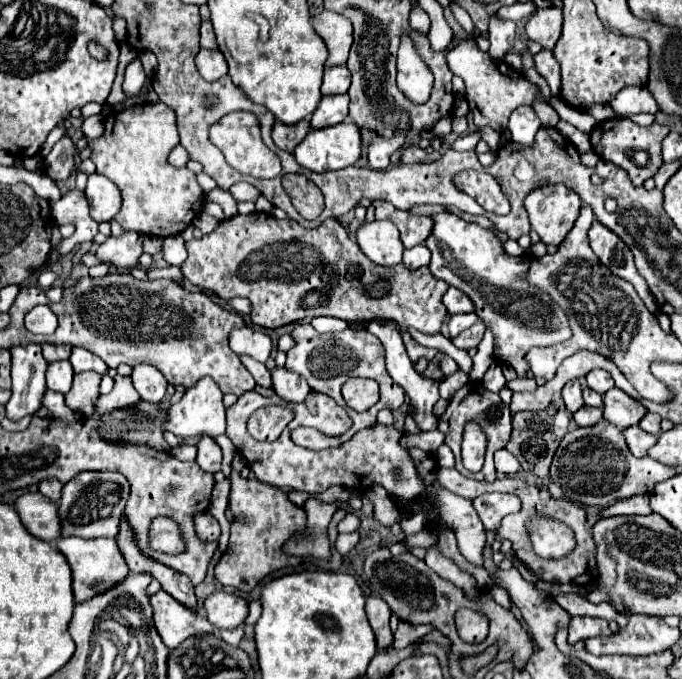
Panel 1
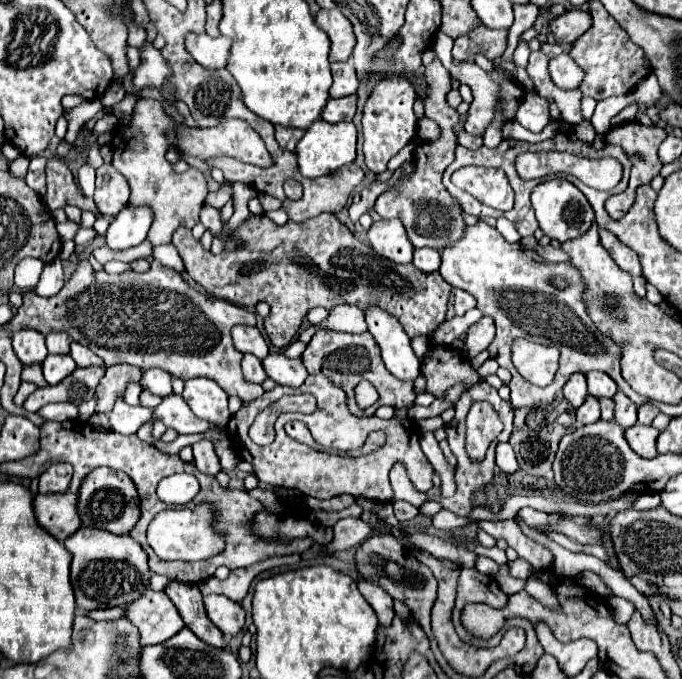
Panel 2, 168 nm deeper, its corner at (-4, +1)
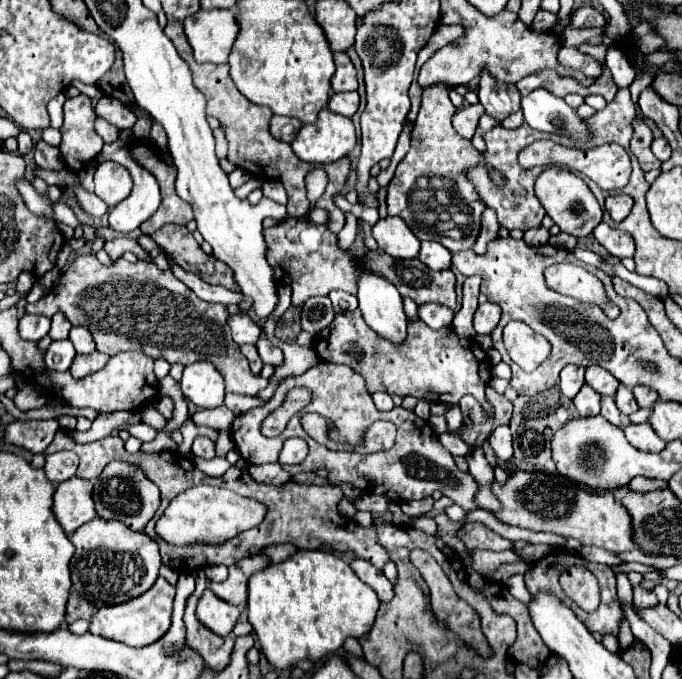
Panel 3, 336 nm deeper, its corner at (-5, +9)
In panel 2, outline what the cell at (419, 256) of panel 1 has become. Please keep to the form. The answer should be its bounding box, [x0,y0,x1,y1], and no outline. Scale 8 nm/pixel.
[414,248,440,272]

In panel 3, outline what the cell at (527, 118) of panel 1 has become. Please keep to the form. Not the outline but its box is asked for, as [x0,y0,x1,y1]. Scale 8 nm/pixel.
[521,88,587,140]

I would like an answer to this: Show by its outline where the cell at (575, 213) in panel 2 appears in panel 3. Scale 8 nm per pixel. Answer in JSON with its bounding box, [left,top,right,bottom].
[535,168,601,236]

